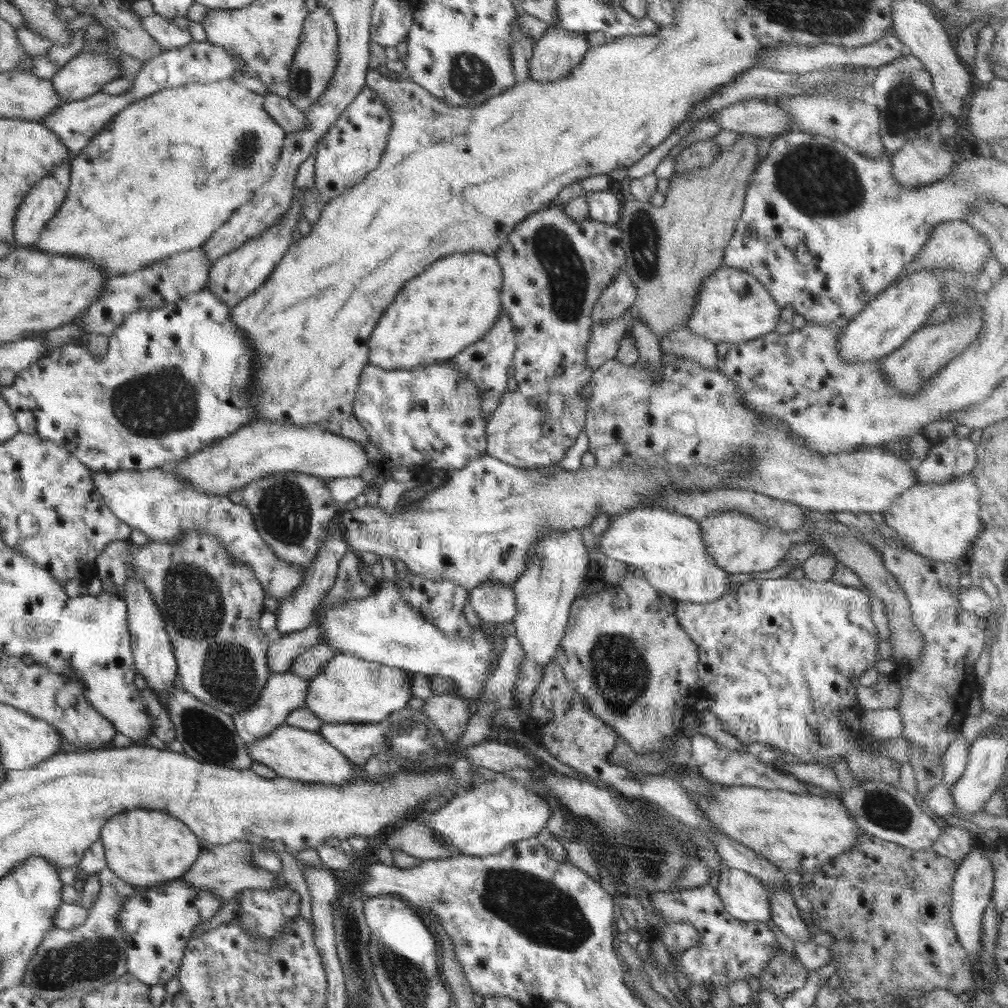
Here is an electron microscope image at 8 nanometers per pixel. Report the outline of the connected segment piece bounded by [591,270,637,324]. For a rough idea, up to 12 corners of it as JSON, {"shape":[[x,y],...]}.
{"shape":[[621,270],[591,312],[593,324],[622,318],[636,287]]}

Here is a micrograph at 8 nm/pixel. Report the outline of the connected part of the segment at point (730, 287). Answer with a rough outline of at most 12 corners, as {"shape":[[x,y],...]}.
{"shape":[[751,274],[703,278],[685,327],[732,345],[774,331],[781,308]]}

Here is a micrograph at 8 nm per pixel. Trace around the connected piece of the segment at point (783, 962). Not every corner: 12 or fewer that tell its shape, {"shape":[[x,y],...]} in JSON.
{"shape":[[784,949],[760,976],[760,990],[782,1001],[804,987],[809,976]]}

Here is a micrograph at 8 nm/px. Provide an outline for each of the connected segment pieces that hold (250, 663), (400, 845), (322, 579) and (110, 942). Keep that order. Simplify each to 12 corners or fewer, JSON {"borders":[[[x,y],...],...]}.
{"borders":[[[216,537],[114,541],[164,619],[184,691],[230,716],[268,677],[266,594]],[[407,821],[384,835],[388,850],[424,860],[462,856],[435,830]],[[339,517],[303,583],[280,602],[276,631],[284,635],[315,623],[331,593],[340,559],[350,550]],[[108,867],[88,918],[52,928],[22,985],[50,1002],[127,975],[116,915],[143,887]]]}

